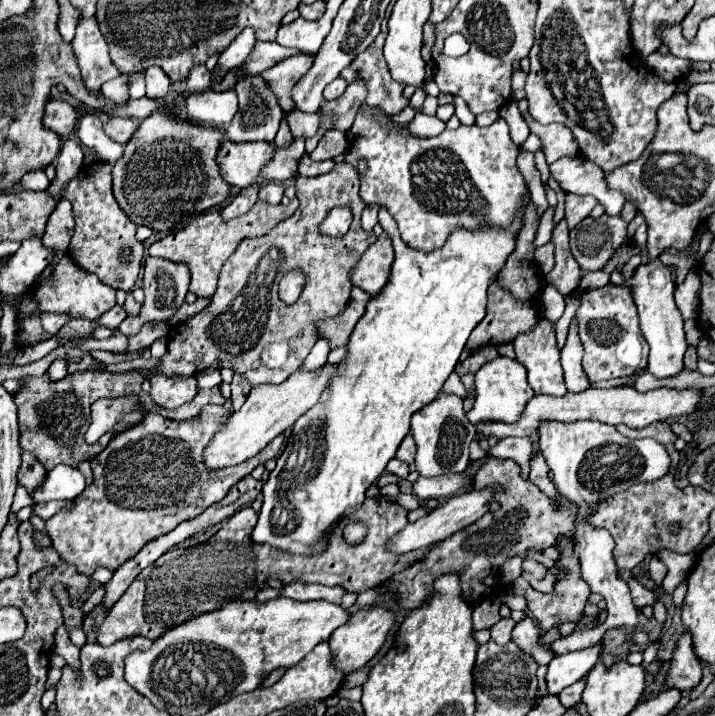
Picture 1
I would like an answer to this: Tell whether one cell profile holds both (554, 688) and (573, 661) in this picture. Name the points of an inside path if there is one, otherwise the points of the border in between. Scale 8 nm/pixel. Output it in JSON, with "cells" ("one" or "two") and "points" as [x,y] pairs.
{"cells":"one","points":[[561,681]]}

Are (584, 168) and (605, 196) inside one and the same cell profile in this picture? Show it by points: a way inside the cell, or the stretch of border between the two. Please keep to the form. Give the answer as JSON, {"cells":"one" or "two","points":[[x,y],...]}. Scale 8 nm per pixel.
{"cells":"one","points":[[594,180]]}

